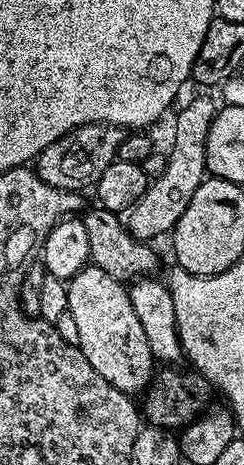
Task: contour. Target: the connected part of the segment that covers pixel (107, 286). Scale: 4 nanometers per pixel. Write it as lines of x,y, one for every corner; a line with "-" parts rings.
91,264
69,279
66,291
68,310
72,312
76,328
80,331
77,347
88,364
92,364
92,368
96,368
108,384
125,394
134,396
137,390
138,393
145,391
156,373
156,363
148,348
144,327
132,309
129,289
118,279
108,276
104,268

